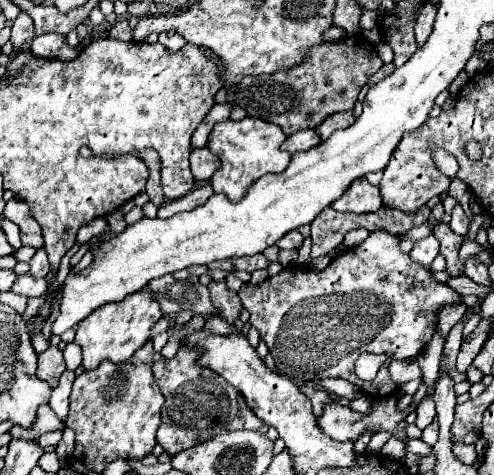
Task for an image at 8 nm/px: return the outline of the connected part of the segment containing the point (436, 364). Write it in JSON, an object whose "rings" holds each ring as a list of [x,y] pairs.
{"rings":[[[436,328],[432,340],[428,342],[428,346],[424,348],[424,352],[416,358],[420,370],[422,370],[422,380],[426,384],[426,388],[430,390],[434,386],[434,382],[438,380],[438,372],[440,372],[440,358],[442,358],[442,350],[444,350],[444,336],[440,334],[440,328]]]}

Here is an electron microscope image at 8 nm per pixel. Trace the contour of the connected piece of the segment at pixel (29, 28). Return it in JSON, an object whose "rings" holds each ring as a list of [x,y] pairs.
{"rings":[[[22,12],[22,14],[14,20],[14,24],[12,24],[12,38],[10,38],[10,42],[12,42],[12,46],[14,46],[14,54],[22,52],[22,50],[24,50],[24,44],[28,44],[32,38],[34,38],[32,18],[30,18],[26,12]]]}

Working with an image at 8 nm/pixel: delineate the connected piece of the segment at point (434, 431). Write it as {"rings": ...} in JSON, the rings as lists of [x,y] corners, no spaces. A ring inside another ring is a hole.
{"rings":[[[432,422],[423,430],[421,439],[428,444],[430,447],[433,447],[438,441],[439,435],[439,425],[437,422]]]}

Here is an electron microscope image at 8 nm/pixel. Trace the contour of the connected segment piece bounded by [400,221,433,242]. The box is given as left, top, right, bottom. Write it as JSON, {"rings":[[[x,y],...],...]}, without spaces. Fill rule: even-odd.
{"rings":[[[426,221],[424,224],[413,228],[403,234],[400,237],[400,240],[404,239],[405,237],[409,238],[413,242],[418,241],[420,239],[423,239],[429,235],[433,234],[433,226],[429,223],[429,221]]]}

